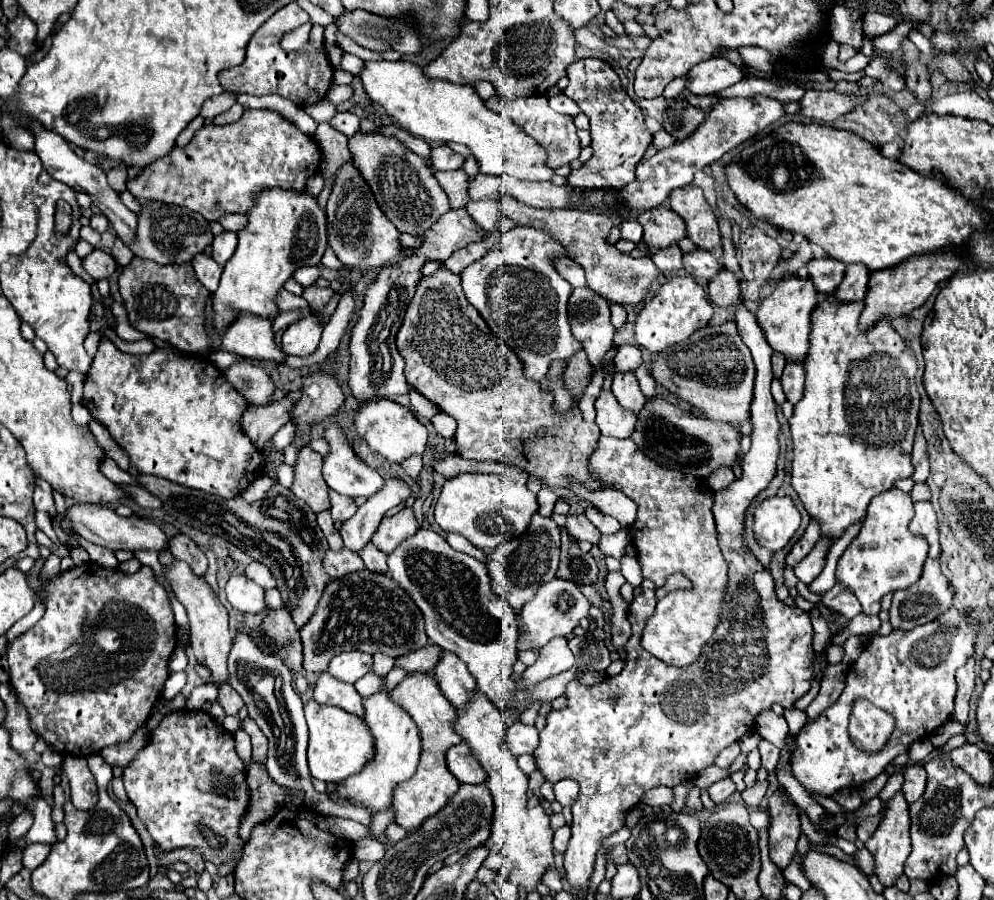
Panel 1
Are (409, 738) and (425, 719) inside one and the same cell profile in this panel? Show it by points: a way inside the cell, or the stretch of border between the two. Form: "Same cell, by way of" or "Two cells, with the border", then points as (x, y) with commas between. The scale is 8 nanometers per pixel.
Two cells, with the border (392, 698), (394, 705), (399, 705), (405, 710), (419, 729), (421, 741), (420, 760), (415, 774), (413, 774), (412, 778), (409, 778)

